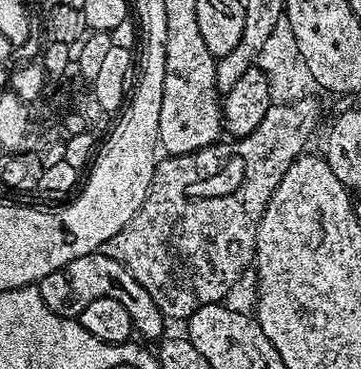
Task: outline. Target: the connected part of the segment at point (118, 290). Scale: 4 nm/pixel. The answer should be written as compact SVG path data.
M100 252L79 256L79 260L71 260L62 270L51 272L41 279L39 289L43 296L43 304L47 304L51 312L64 318L80 319L83 308L87 308L91 300L110 298L119 300L119 304L127 308L127 316L131 316L133 329L138 335L157 340L166 333L167 319L159 312L159 304L151 300L147 288L143 288L143 284L139 284L139 280L131 276L131 272L123 263L111 260Z

